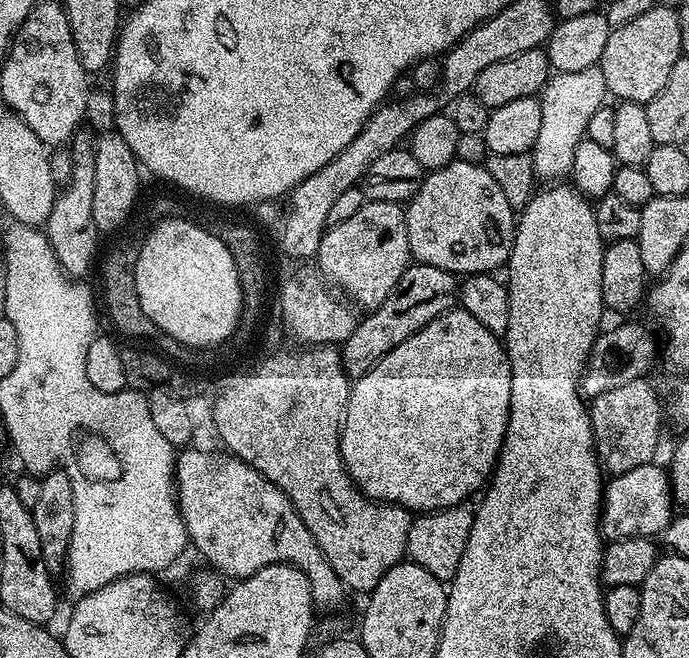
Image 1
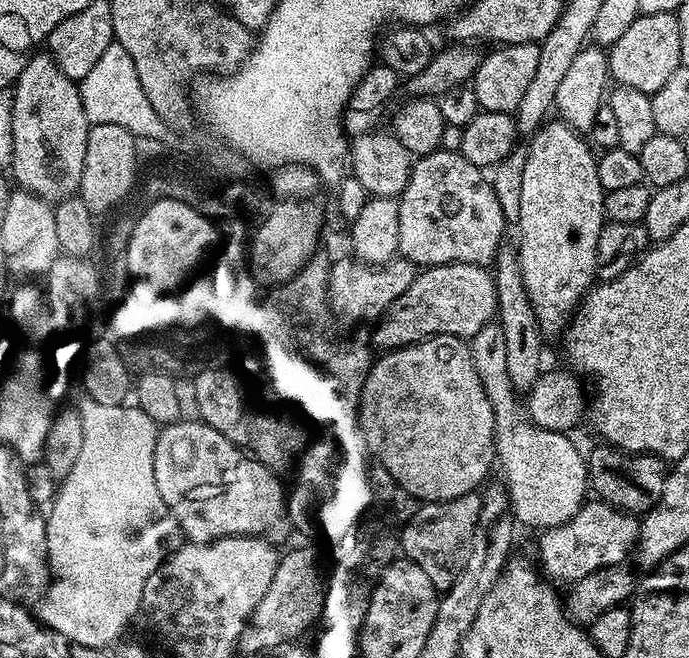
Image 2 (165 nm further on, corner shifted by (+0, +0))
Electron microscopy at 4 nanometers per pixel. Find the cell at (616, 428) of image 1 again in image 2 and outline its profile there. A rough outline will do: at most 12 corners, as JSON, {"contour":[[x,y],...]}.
{"contour":[[600,446],[587,453],[591,491],[621,512],[649,512],[665,461]]}

